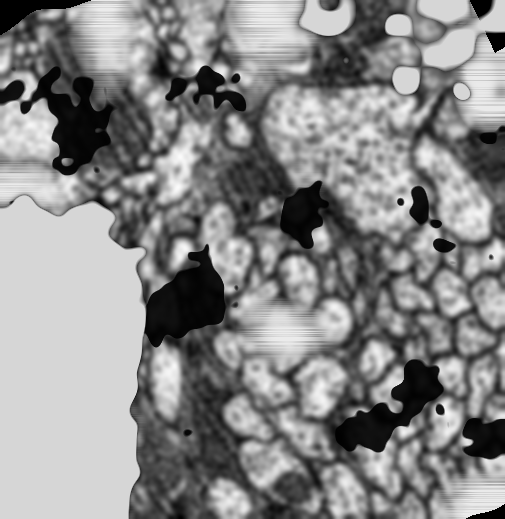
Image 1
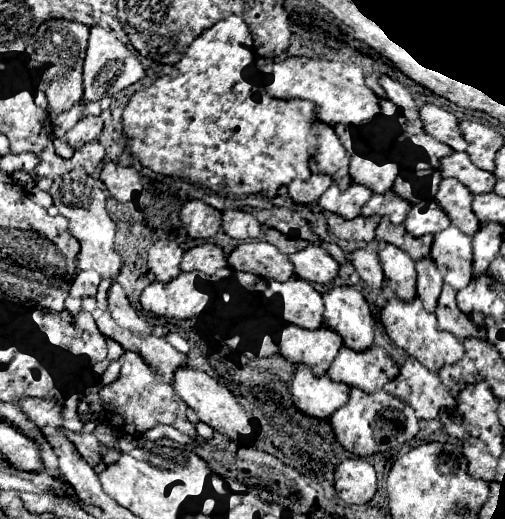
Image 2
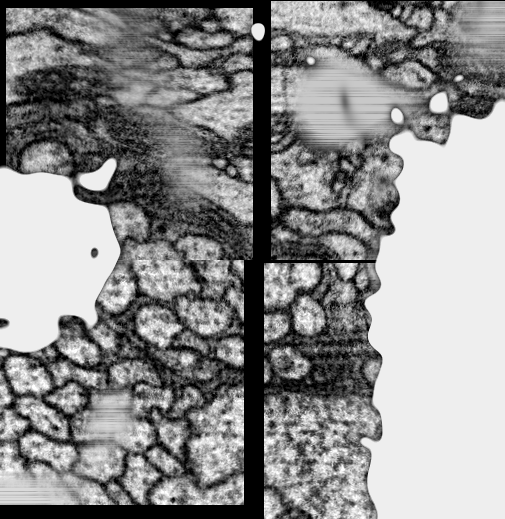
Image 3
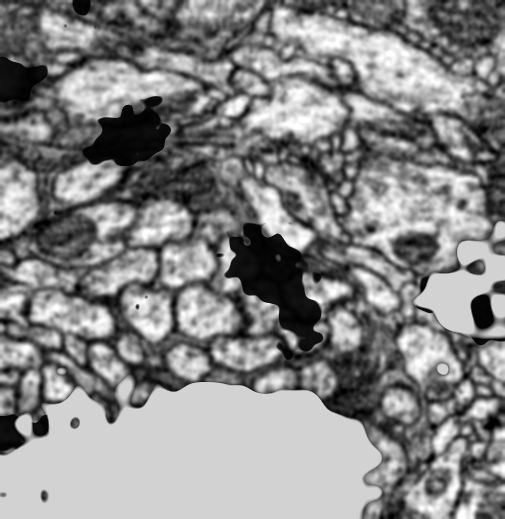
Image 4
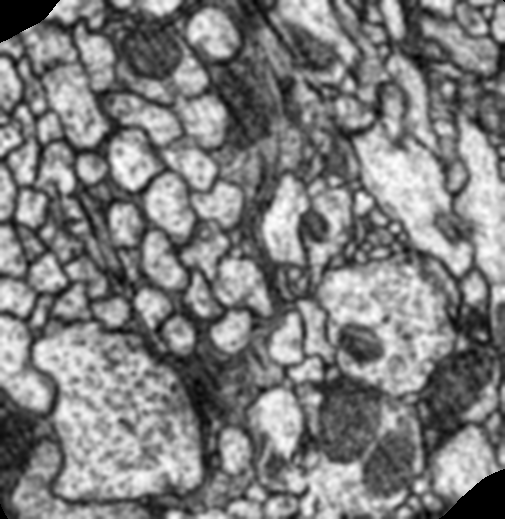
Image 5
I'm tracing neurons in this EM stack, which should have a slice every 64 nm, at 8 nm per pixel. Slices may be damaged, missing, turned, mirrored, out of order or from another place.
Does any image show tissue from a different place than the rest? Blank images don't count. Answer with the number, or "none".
none

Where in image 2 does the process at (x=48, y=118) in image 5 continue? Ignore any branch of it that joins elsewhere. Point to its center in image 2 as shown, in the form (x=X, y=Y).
(x=428, y=287)

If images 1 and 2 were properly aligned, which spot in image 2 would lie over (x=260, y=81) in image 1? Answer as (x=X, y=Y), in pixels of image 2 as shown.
(x=109, y=116)

